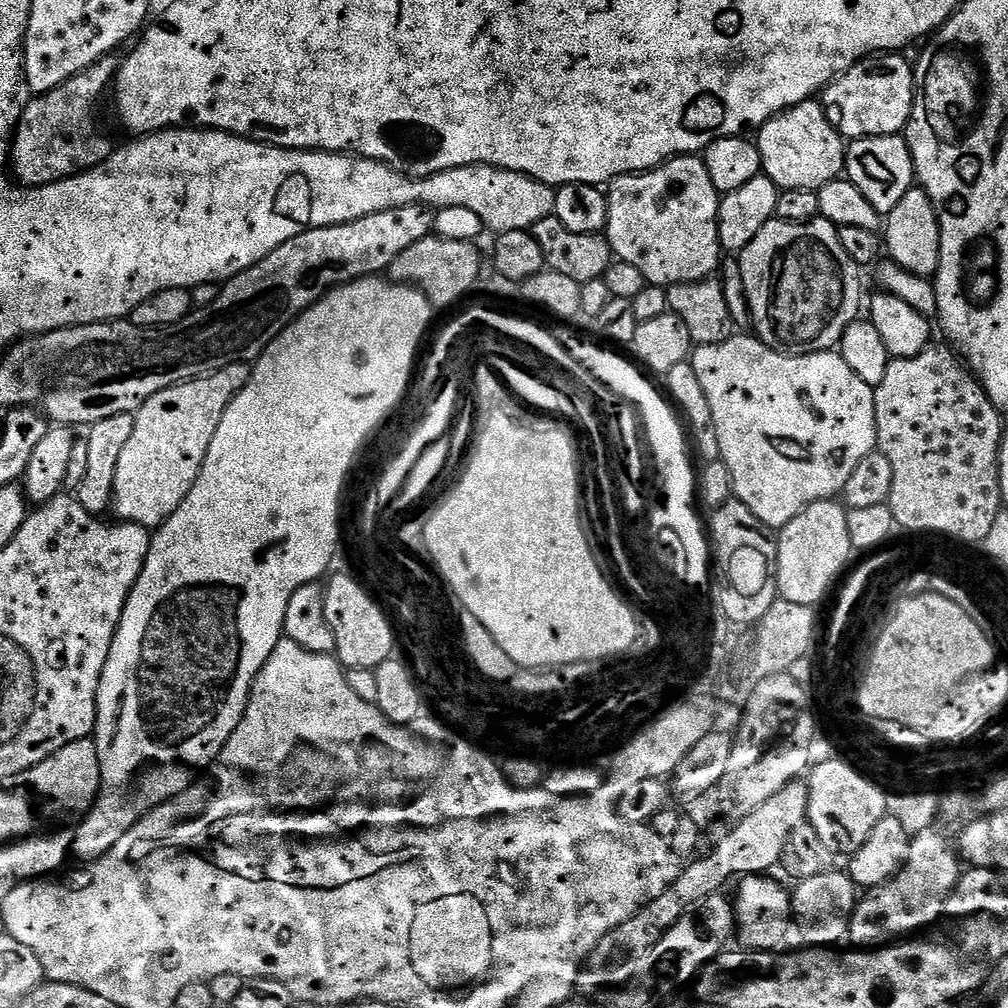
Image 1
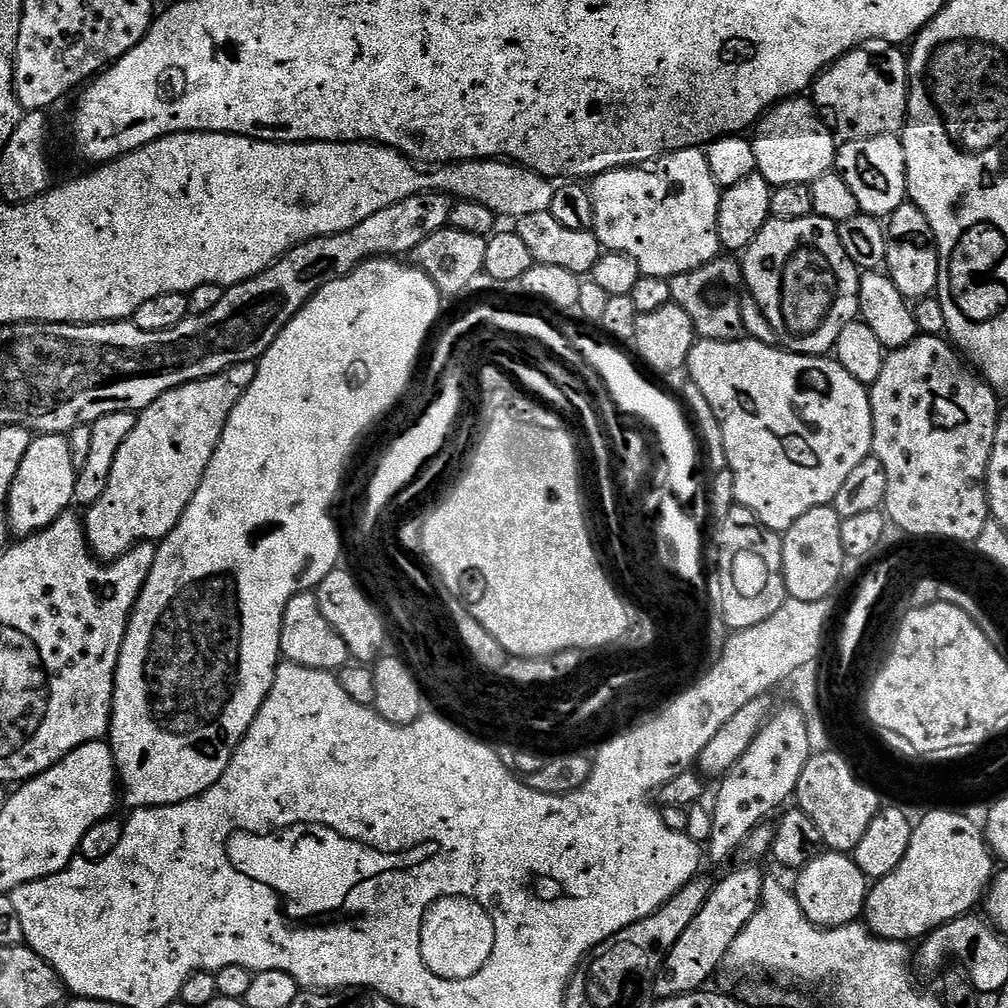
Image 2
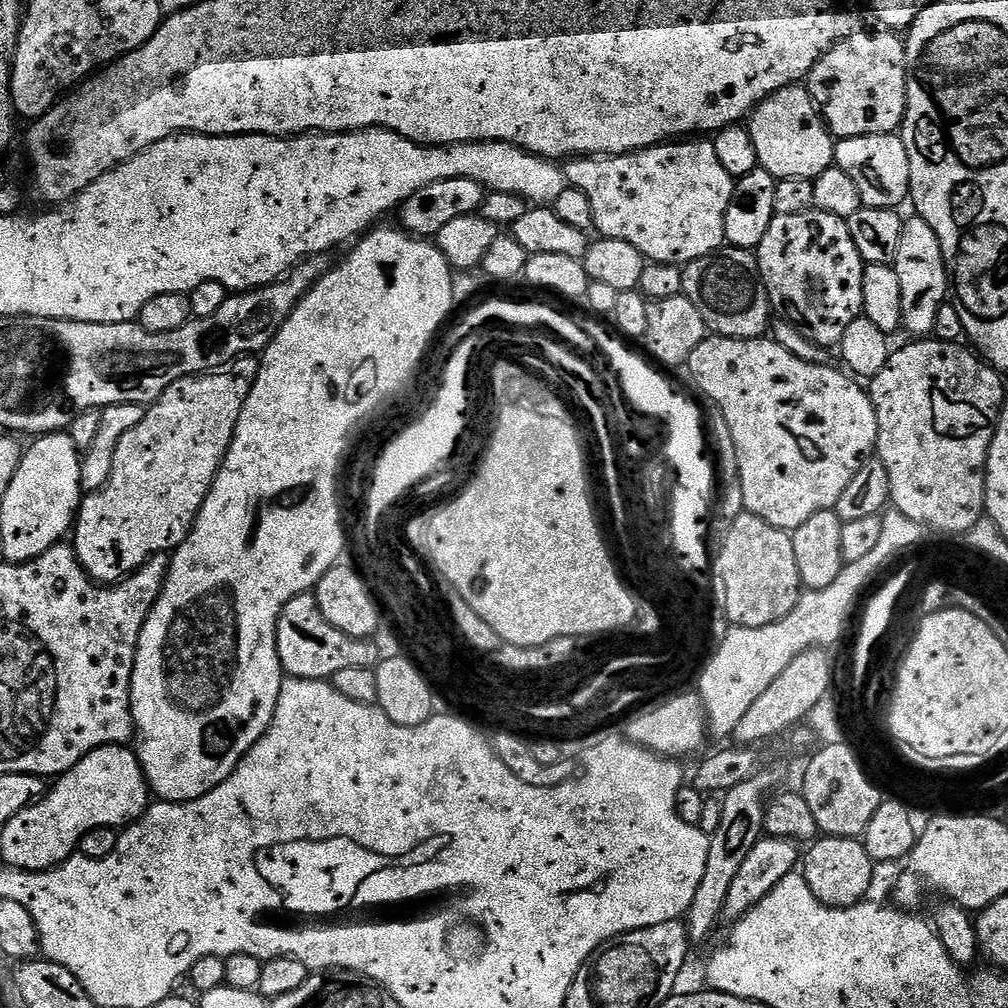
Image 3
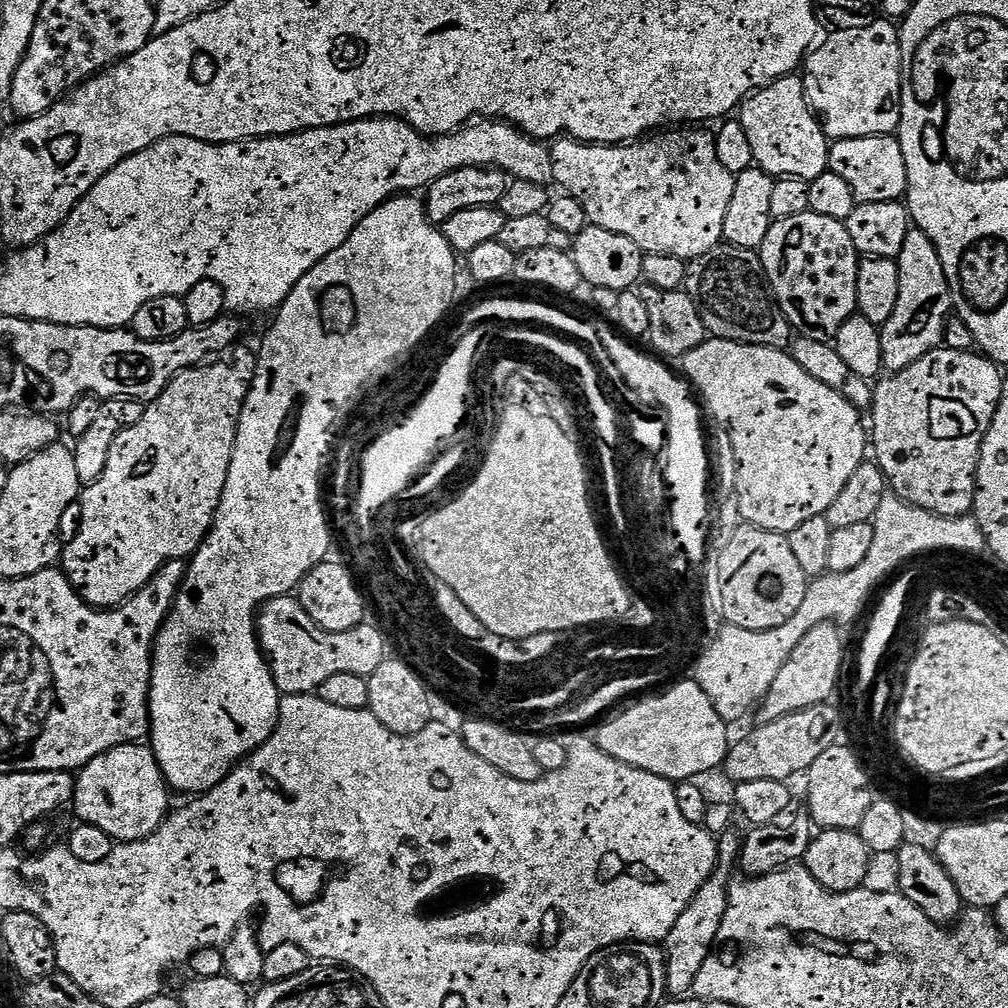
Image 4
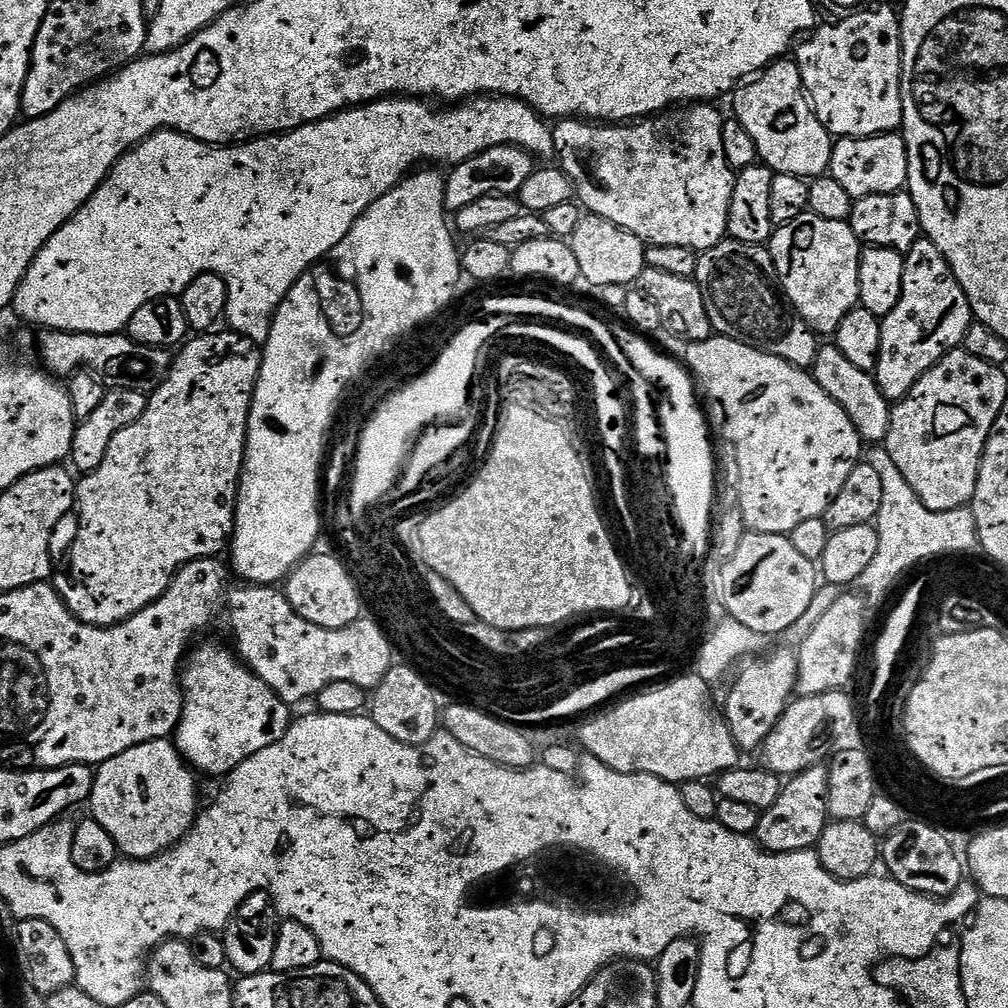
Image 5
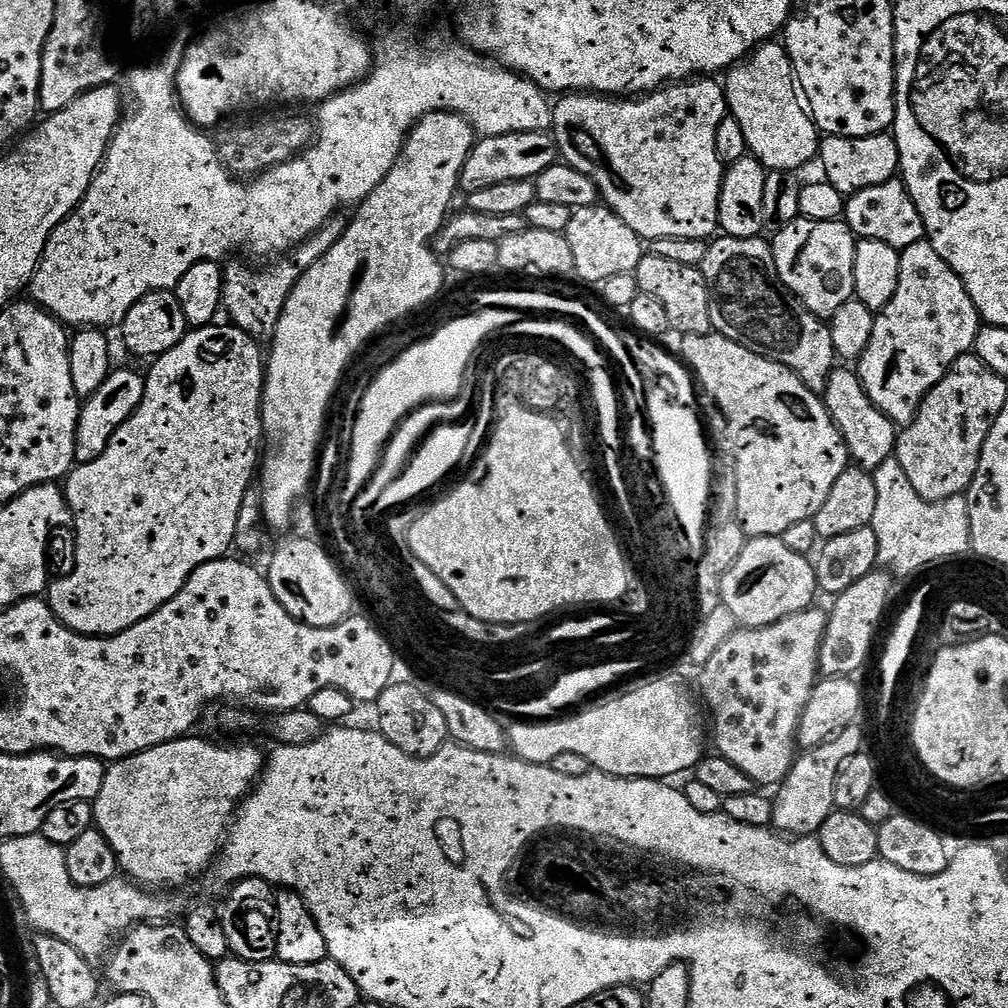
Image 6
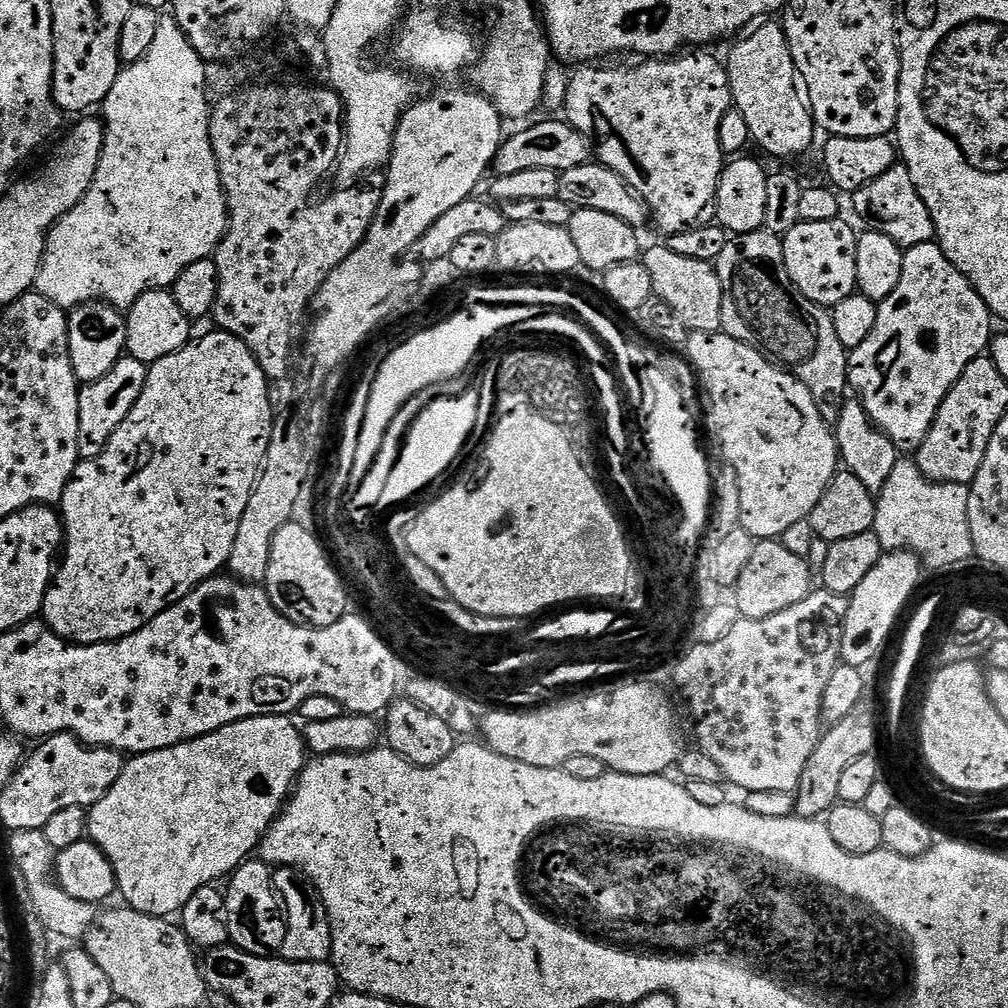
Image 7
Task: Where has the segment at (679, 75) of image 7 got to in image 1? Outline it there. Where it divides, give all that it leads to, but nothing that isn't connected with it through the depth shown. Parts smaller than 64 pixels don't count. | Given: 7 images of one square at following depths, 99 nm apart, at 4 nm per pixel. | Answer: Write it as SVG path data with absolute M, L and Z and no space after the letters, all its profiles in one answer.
M699 155L674 156L665 160L650 172L637 172L631 176L620 176L607 185L608 226L606 239L617 261L638 266L648 284L671 286L693 284L707 280L712 272L721 267L722 249L718 238L718 214L721 193L710 182L710 170L706 170Z

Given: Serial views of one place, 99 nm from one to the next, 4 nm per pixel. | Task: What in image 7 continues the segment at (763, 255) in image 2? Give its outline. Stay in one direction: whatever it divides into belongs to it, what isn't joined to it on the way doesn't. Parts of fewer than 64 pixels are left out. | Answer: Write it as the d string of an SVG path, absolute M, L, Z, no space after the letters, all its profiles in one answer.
M837 218L830 221L803 221L795 224L782 237L784 241L784 261L786 270L810 302L831 309L838 302L850 298L856 291L856 241L857 229L852 229Z

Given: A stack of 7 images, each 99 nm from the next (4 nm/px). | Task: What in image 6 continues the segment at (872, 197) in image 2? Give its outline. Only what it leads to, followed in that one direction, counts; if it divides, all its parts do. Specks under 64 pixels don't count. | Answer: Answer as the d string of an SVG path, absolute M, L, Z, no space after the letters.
M892 134L862 138L825 135L820 142L818 164L824 167L823 179L847 198L870 186L882 186L897 179L900 172L900 151L896 137Z

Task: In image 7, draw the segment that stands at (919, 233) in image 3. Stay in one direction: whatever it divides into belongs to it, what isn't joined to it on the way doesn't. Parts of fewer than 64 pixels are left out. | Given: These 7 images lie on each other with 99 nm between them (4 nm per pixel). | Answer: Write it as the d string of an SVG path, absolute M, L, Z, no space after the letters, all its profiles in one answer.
M939 243L919 244L905 251L902 262L902 278L898 278L898 286L894 286L894 294L890 294L884 300L879 301L874 330L870 330L870 338L866 338L866 342L862 342L862 346L851 349L848 353L849 385L854 389L854 392L856 388L857 393L855 392L855 395L868 412L872 423L887 435L898 449L915 450L920 447L920 443L926 438L946 394L950 394L954 382L958 382L958 378L962 378L962 370L966 370L966 366L970 366L970 362L974 362L974 358L985 355L986 349L991 345L994 335L992 323L994 323L992 311L986 306L986 302L982 302L982 298L974 290L972 283L948 261L946 254L940 249Z

